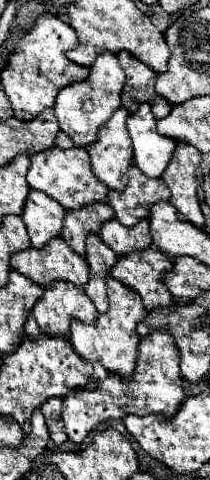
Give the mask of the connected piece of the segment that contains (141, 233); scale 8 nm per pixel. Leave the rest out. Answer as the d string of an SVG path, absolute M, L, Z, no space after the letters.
M117 219L105 221L99 231L101 239L117 253L131 253L137 249L147 249L151 247L151 237L149 237L149 221L141 219L133 227L121 225Z

